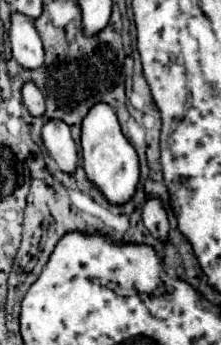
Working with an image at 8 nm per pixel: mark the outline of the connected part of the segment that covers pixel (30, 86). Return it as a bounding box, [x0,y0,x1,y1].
[23,81,45,115]

